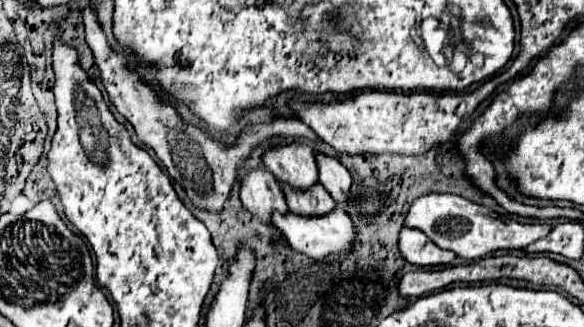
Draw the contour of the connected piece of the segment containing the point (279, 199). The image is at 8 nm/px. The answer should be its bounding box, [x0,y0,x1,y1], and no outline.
[240,168,288,224]

